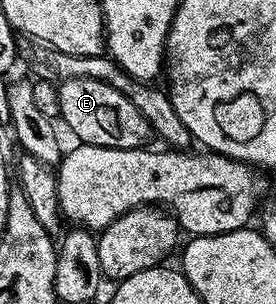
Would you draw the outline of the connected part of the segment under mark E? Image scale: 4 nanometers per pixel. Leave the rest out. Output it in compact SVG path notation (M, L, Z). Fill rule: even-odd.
M79 77L64 80L57 87L59 93L59 119L69 126L77 143L99 145L100 147L114 147L115 149L135 149L144 147L150 141L151 128L149 122L131 105L131 101L119 89L107 85L98 79Z

